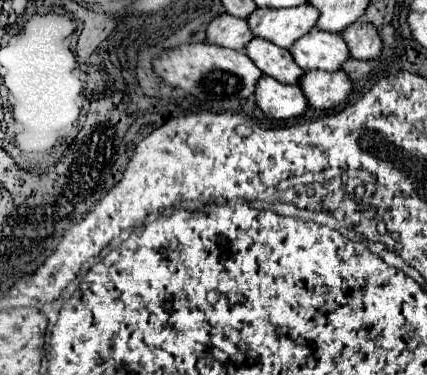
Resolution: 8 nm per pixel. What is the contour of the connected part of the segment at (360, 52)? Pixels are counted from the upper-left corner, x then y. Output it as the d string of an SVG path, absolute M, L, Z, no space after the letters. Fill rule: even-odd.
M365 16L355 24L351 24L347 30L343 30L341 36L349 46L351 58L369 60L369 58L377 58L383 50L383 40L379 36L379 30L371 22L367 22Z

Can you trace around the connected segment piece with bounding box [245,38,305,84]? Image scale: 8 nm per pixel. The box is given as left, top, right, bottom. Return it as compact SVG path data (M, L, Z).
M251 40L251 44L245 48L247 56L259 66L259 70L267 76L273 76L275 80L283 84L295 84L305 72L291 60L291 52L285 48L279 48L277 44L271 44L269 40Z

